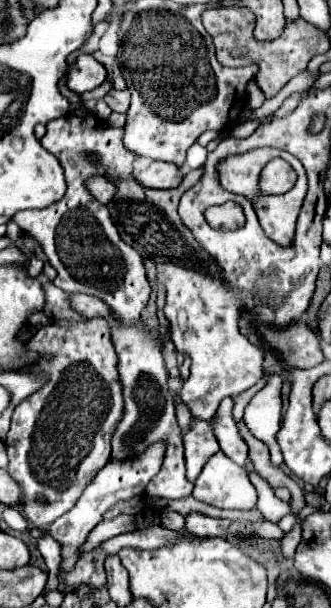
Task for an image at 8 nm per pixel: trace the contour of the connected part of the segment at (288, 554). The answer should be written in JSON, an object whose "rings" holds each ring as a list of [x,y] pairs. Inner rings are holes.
{"rings":[[[297,524],[297,526],[295,526],[291,532],[287,532],[287,534],[283,536],[283,540],[281,540],[281,550],[283,550],[283,556],[285,556],[287,560],[293,558],[293,552],[295,552],[299,540],[301,540],[301,526]]]}

